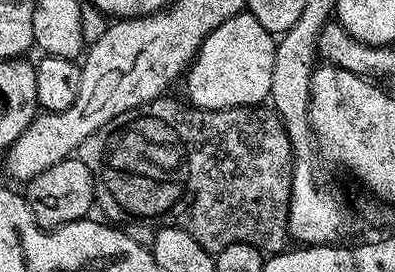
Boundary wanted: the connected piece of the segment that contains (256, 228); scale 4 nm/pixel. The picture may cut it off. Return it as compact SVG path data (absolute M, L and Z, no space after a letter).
M167 99L151 100L149 103L141 105L140 108L134 108L117 118L113 118L113 122L101 126L101 130L89 134L89 138L85 138L85 142L79 145L77 158L81 162L85 162L85 166L89 166L95 179L95 198L98 211L103 211L108 216L104 217L111 222L130 222L132 220L174 222L178 227L184 228L193 238L197 238L200 246L212 254L218 254L221 250L225 250L225 246L233 246L234 244L248 244L258 248L264 254L284 251L289 244L287 227L289 226L295 155L291 149L291 139L278 112L270 106L222 108L216 112L206 112L205 109L194 107L182 99L180 99L181 101Z

